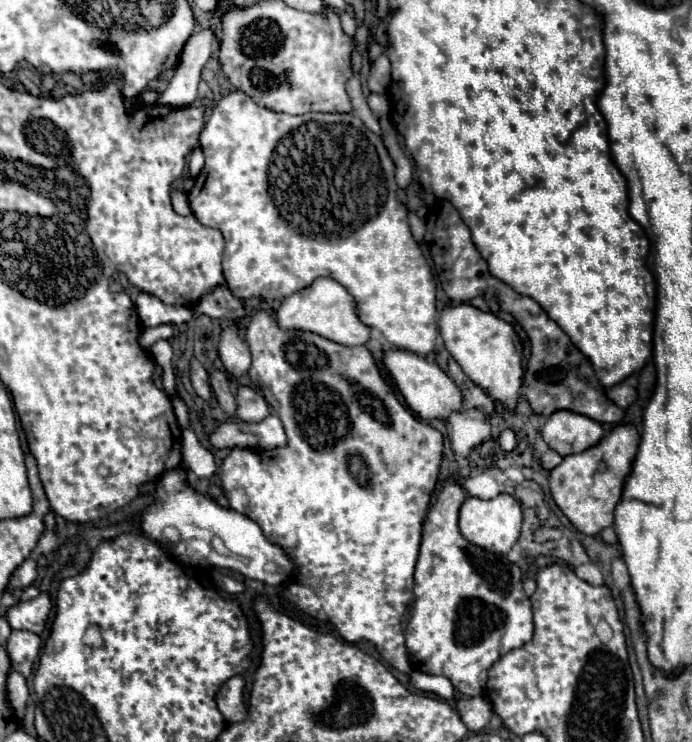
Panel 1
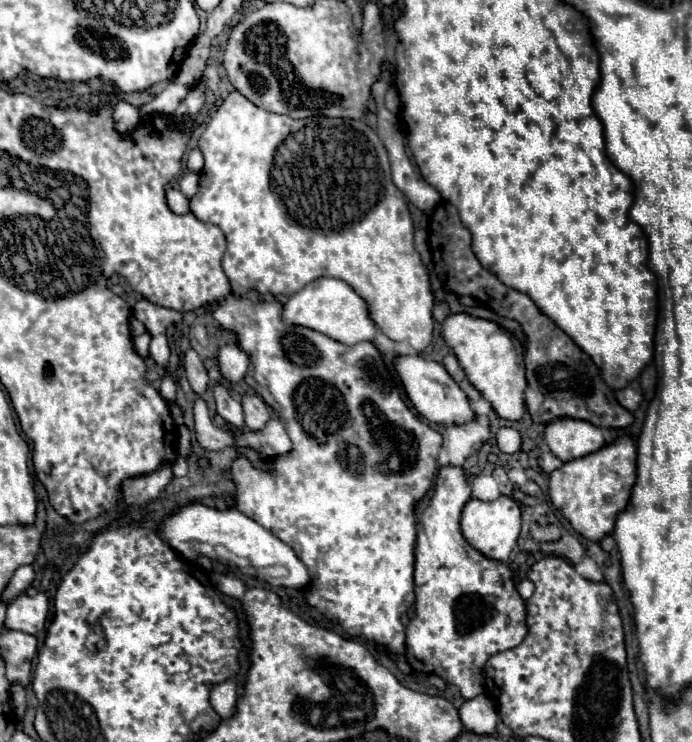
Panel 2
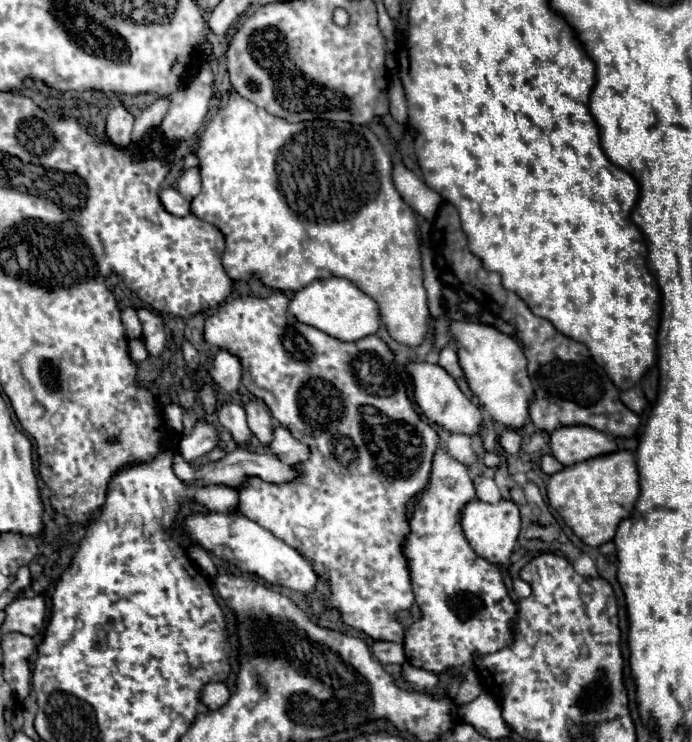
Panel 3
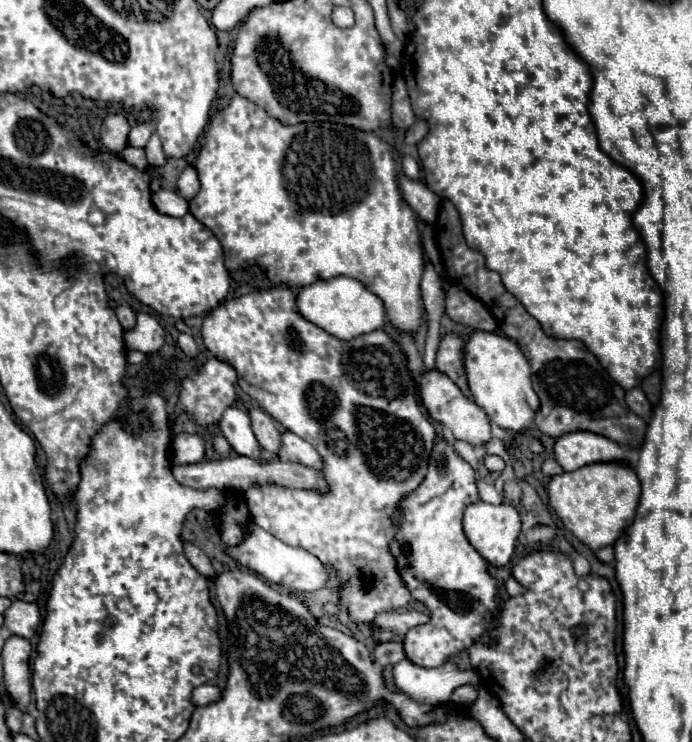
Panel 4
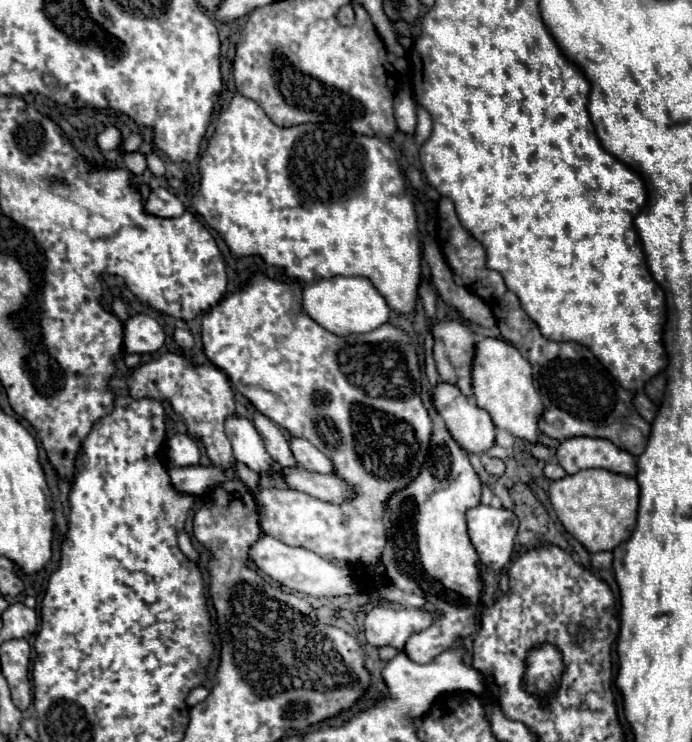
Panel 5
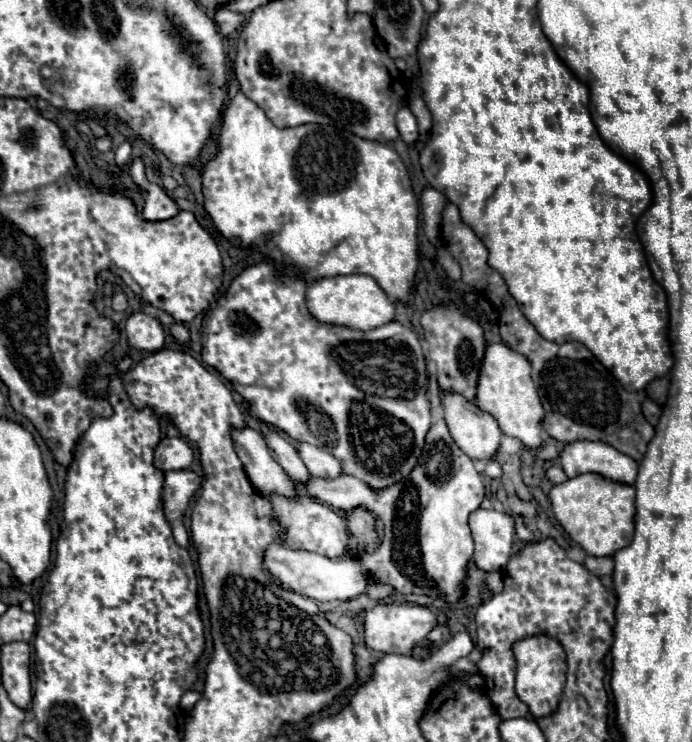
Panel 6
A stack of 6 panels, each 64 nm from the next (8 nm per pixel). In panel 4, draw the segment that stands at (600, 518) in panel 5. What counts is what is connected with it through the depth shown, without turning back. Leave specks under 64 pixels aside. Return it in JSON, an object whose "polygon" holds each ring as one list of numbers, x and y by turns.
{"polygon":[[588,464,580,470,554,476,548,486,548,498,566,530,596,552,604,546,612,546,628,524,632,524,640,498,640,480,626,464]]}

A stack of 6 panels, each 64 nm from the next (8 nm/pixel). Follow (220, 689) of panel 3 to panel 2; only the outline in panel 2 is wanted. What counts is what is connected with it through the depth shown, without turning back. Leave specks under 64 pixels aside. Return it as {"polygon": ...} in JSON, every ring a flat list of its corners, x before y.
{"polygon":[[230,680,214,684,210,692,210,704,222,718,232,716,236,710,236,684]]}

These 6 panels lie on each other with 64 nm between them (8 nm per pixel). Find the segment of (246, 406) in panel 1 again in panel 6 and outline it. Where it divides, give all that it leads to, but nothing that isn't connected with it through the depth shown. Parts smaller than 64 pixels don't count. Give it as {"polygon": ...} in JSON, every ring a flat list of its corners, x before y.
{"polygon":[[262,422,262,432,266,436,266,444,270,448,270,454,274,456,274,460,286,470,286,474,294,480,294,482,300,482,300,484,306,484,312,476,308,472,308,468,304,466,304,462,300,460,298,456,298,450,288,444,274,428,270,428,268,424]]}

